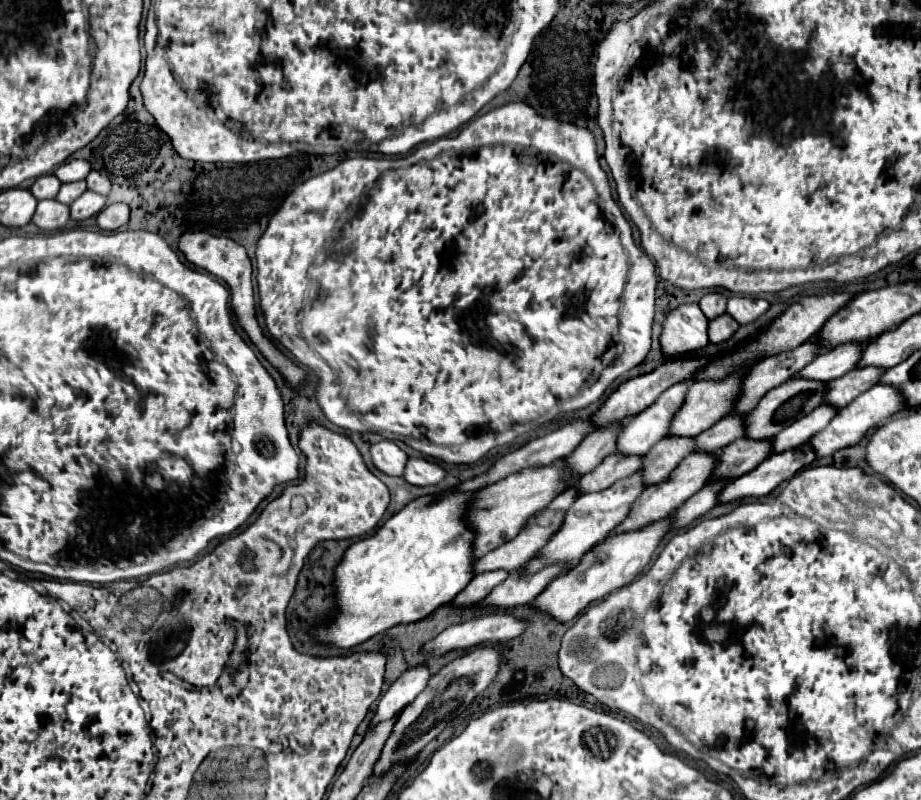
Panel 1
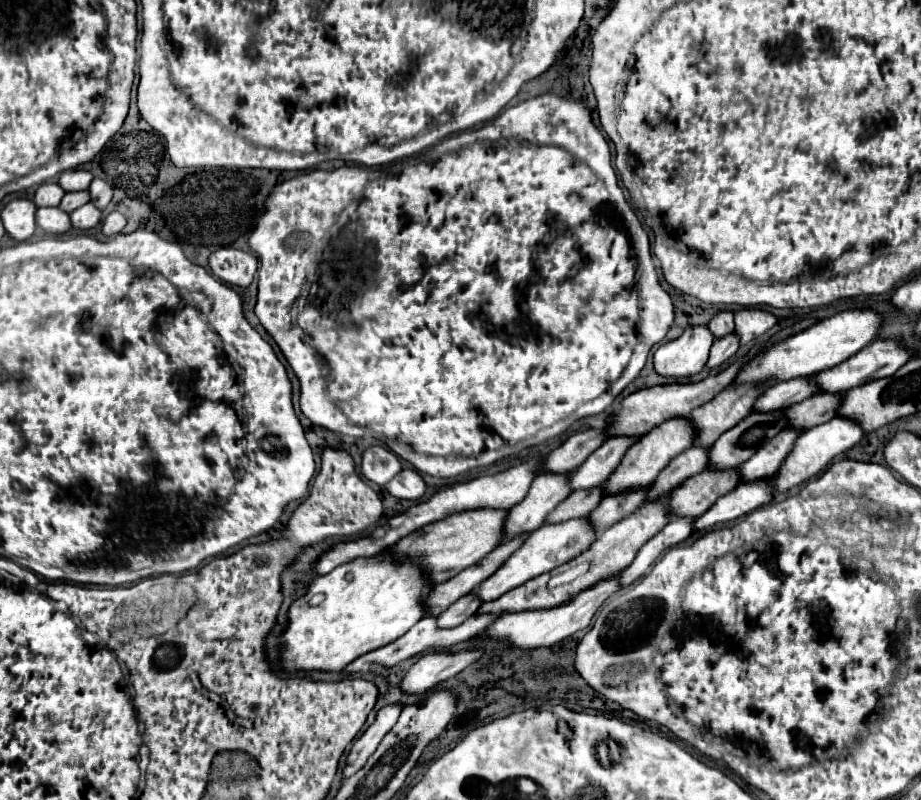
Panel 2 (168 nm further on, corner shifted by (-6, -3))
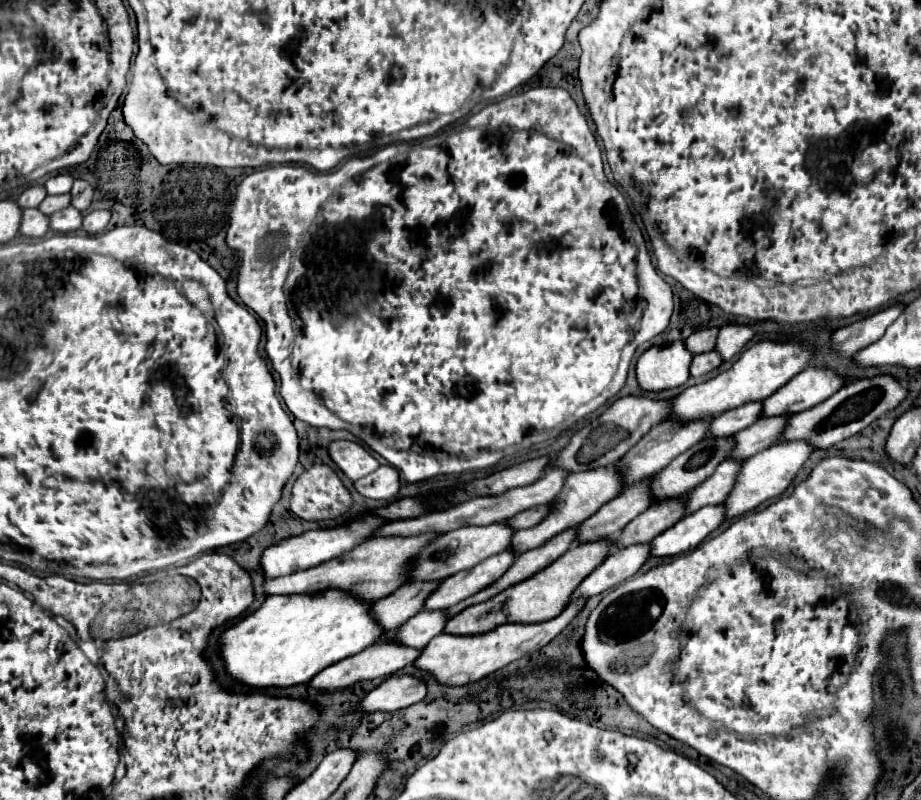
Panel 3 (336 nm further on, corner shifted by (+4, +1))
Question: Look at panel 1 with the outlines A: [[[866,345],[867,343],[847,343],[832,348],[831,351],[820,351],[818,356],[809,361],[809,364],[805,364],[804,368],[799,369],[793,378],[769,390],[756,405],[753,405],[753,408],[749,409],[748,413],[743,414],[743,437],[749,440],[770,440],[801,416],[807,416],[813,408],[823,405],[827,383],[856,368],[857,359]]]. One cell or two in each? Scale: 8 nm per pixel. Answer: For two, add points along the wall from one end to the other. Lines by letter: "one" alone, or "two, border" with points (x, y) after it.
A: two, border (792, 378), (812, 379), (817, 382), (826, 383)

